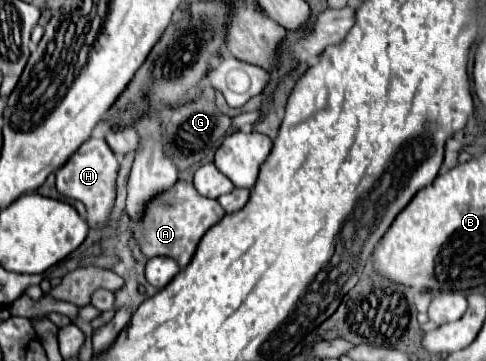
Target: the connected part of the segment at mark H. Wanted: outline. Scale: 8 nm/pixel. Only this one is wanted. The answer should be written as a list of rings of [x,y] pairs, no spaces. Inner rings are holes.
[[[92,136],[56,172],[56,188],[64,196],[80,200],[88,210],[88,224],[92,228],[100,228],[106,222],[108,212],[110,212],[110,208],[114,204],[114,196],[116,196],[114,180],[116,180],[116,174],[118,174],[118,160],[114,156],[114,152],[110,152],[110,146],[106,144],[104,138],[94,138]]]

